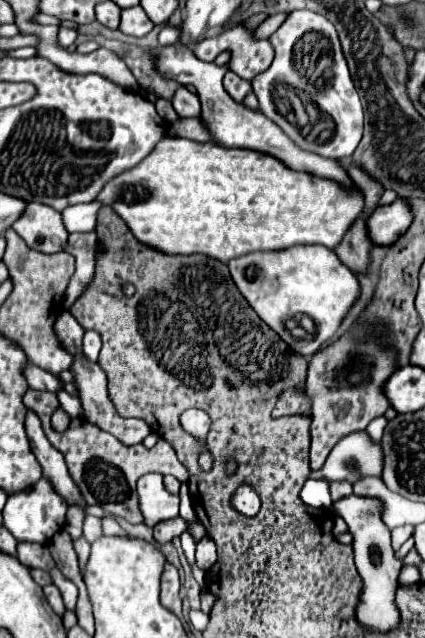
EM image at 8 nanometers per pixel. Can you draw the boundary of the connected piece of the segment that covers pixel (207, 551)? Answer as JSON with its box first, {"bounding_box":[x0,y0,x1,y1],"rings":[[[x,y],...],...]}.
{"bounding_box":[196,537,216,571],"rings":[[[210,537],[196,543],[196,565],[202,571],[208,571],[216,563],[216,545]]]}

